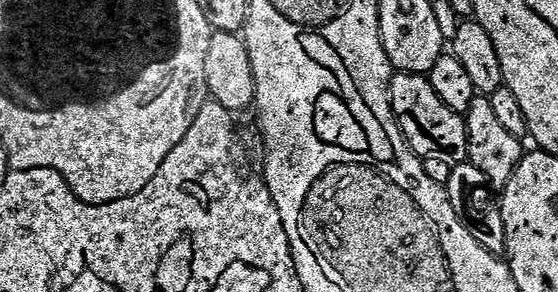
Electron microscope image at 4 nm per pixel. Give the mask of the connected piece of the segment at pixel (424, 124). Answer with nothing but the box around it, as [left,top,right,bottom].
[391,73,468,164]

